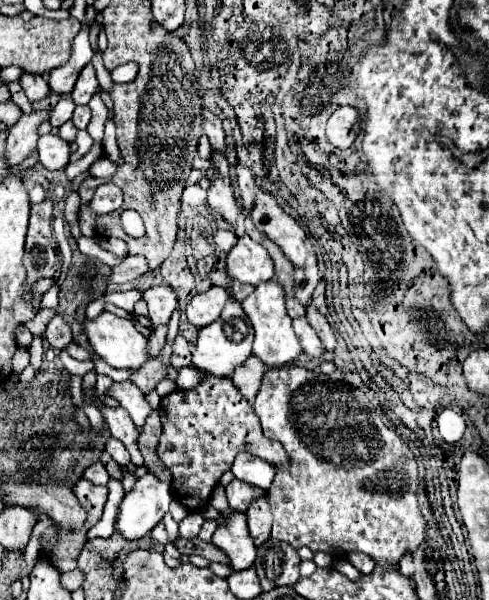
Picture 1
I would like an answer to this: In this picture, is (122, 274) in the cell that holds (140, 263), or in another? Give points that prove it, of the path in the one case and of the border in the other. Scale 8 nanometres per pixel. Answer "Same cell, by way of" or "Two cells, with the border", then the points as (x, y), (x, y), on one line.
Same cell, by way of (124, 268)

